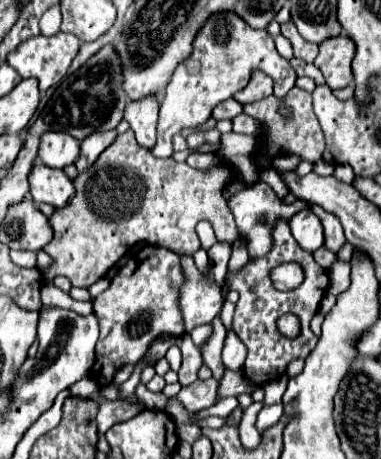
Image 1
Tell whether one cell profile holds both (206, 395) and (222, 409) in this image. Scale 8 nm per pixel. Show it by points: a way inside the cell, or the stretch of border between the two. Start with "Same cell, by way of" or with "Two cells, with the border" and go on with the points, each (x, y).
Two cells, with the border (196, 414), (197, 412), (210, 409), (211, 406), (217, 404), (218, 401)

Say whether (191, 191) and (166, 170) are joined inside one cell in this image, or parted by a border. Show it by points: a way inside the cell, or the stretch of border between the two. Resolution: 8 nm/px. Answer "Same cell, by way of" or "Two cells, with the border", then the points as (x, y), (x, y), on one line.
Same cell, by way of (176, 185)

